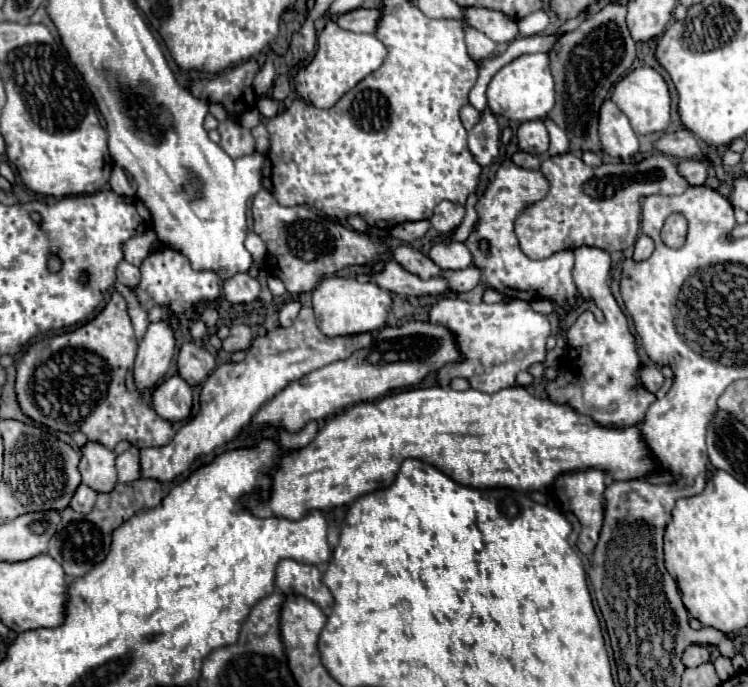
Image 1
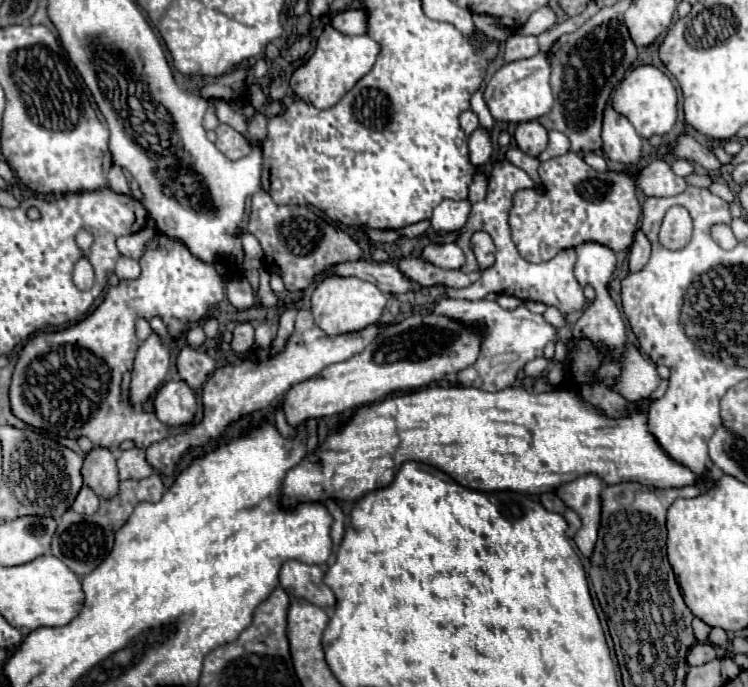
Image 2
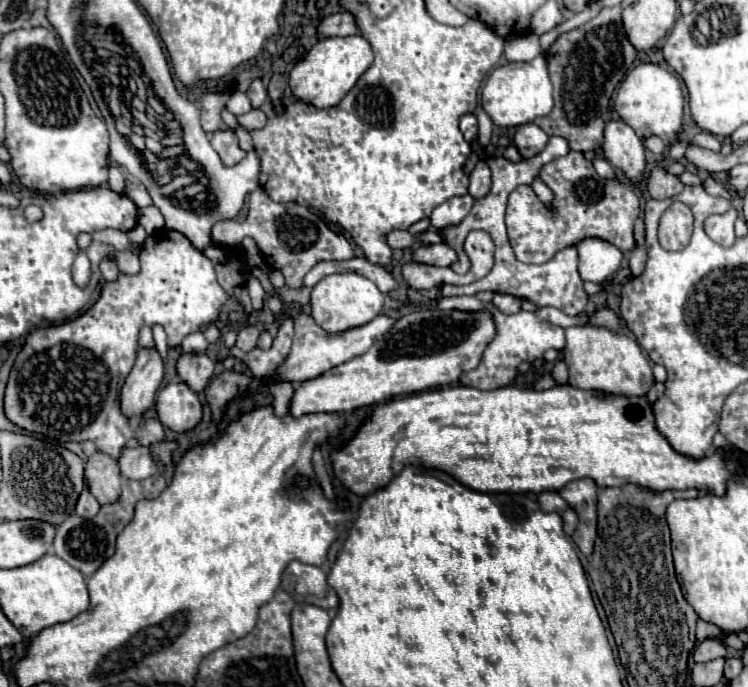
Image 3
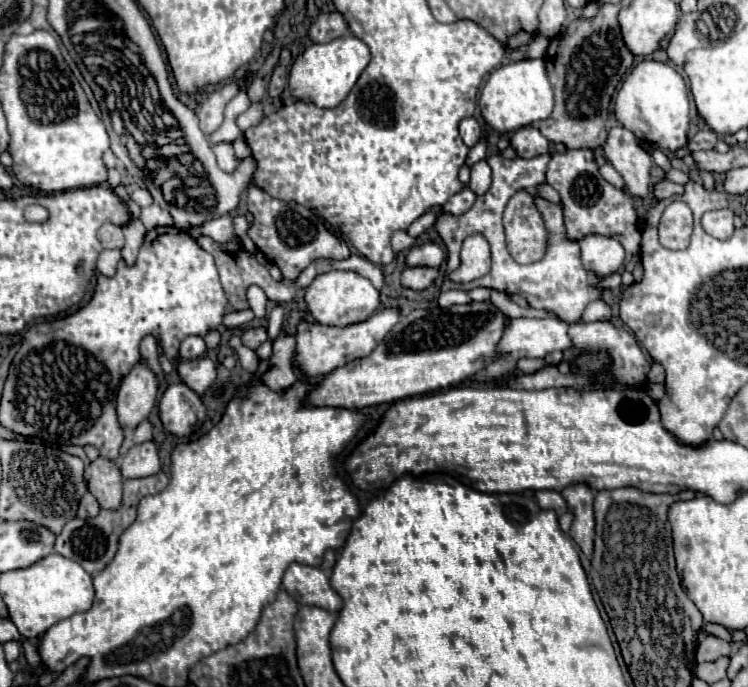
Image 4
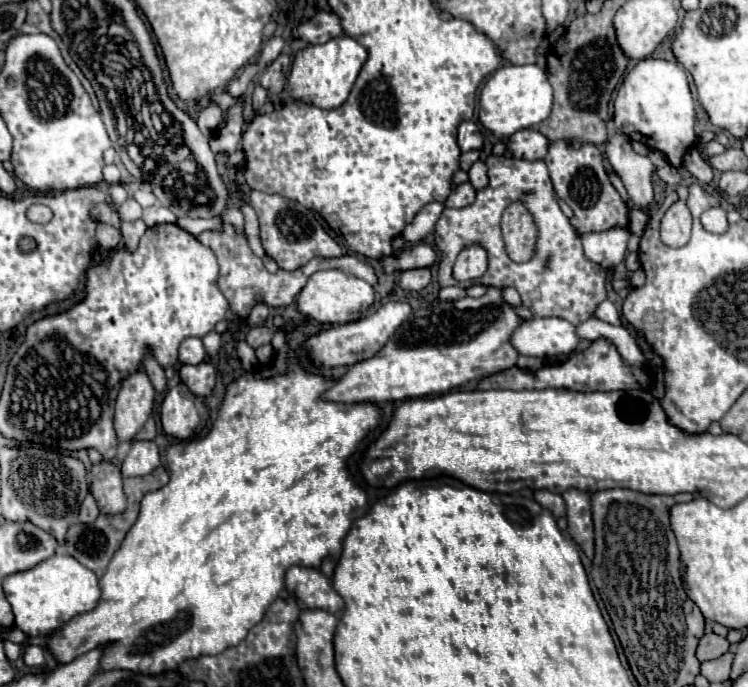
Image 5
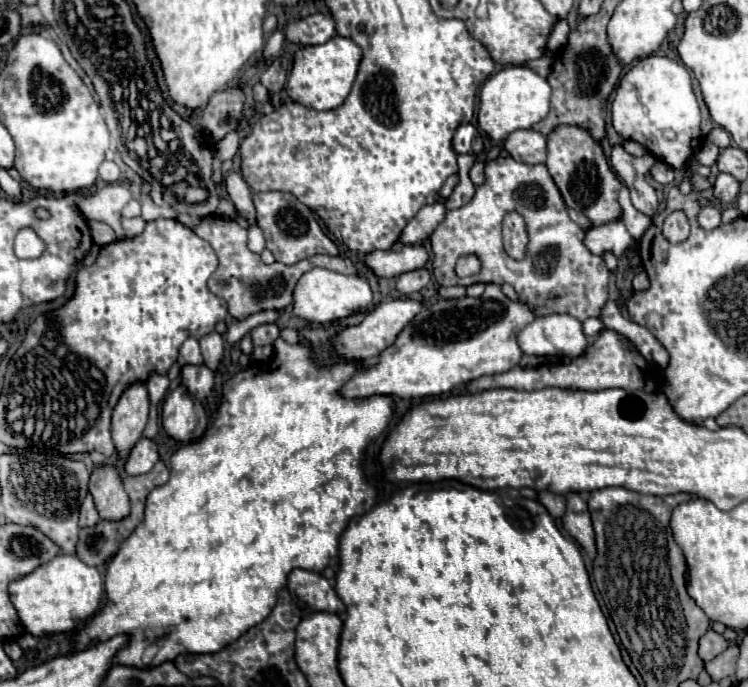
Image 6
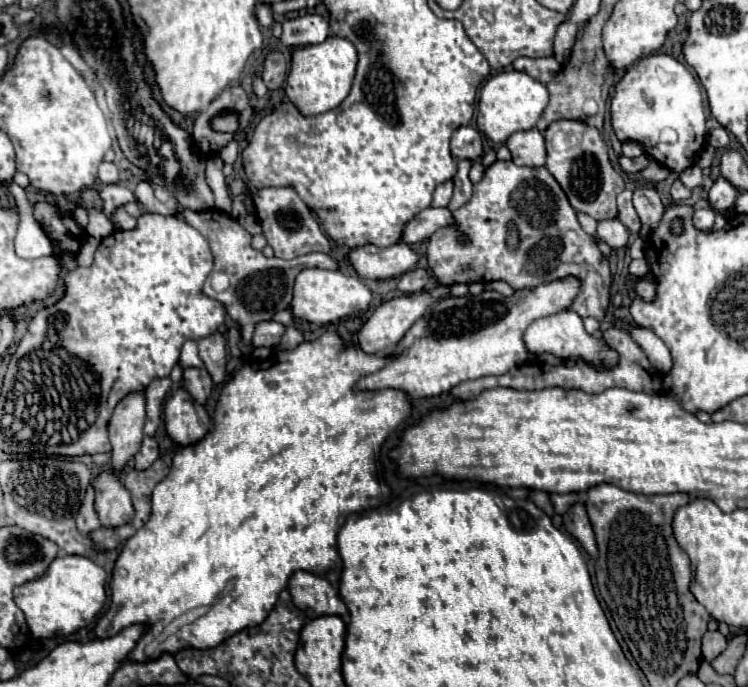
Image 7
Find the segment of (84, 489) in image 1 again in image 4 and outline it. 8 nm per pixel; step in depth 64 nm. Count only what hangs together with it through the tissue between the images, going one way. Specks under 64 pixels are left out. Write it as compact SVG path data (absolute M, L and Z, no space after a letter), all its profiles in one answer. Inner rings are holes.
M86 492L86 494L84 494L84 498L80 500L80 506L78 506L78 516L80 516L80 518L84 518L84 520L88 520L88 518L96 516L98 512L100 512L100 506L98 506L96 498L94 498L90 492Z

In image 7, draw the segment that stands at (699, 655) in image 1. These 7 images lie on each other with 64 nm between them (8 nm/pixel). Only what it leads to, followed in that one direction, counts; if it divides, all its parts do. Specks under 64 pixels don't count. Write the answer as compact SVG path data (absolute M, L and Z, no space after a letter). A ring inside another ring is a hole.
M716 630L716 632L706 632L702 638L702 656L704 660L712 662L720 652L724 652L726 648L726 638Z

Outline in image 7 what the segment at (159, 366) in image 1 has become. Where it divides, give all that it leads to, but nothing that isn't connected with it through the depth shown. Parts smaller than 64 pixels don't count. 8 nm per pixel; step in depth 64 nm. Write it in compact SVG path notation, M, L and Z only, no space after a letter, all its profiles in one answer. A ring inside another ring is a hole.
M132 392L116 406L110 424L110 444L112 444L112 468L116 472L124 470L132 462L132 456L140 450L140 440L144 438L142 426L146 418L144 394Z

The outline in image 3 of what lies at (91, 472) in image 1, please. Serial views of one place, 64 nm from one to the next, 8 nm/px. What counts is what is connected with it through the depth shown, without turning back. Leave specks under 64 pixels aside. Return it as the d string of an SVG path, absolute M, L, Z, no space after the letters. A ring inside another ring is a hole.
M96 452L88 458L84 480L100 504L114 504L120 498L120 468L118 462L108 454Z

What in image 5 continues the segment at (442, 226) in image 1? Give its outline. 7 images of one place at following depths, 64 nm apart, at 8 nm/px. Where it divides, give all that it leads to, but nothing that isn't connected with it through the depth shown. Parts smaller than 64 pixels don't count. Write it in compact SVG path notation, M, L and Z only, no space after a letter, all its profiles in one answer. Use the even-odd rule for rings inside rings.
M464 182L464 184L456 186L456 188L450 192L450 196L448 196L448 200L444 202L444 206L446 206L446 208L464 208L464 206L470 206L470 204L474 202L474 198L476 198L476 190L472 188L470 182Z

